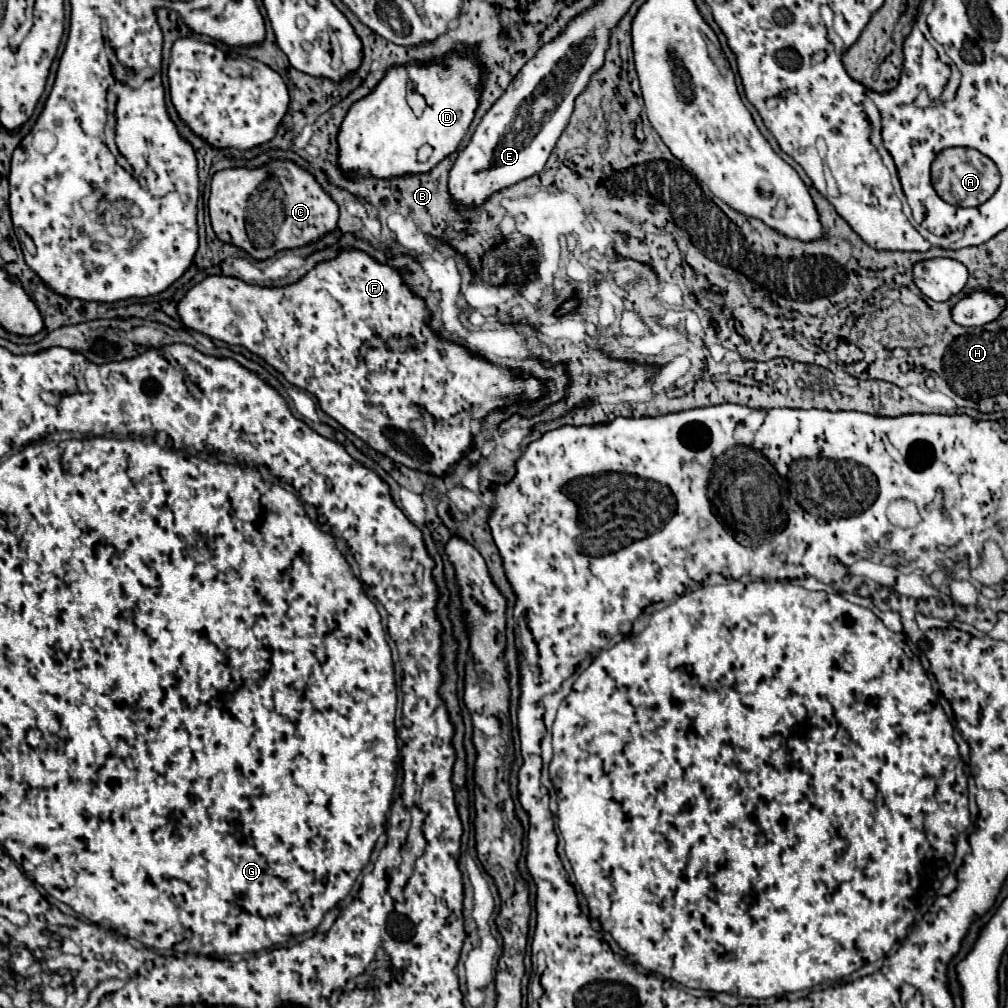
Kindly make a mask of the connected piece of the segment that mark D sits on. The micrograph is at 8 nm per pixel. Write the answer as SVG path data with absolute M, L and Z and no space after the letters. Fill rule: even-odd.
M446 54L442 66L414 64L390 68L376 90L348 110L338 132L338 168L348 180L356 176L388 180L430 172L446 156L456 152L474 118L480 92L478 74L480 70L472 58L458 58L456 54ZM408 82L412 82L414 90L426 100L426 110L420 118L414 116L406 102ZM422 144L434 148L424 164L416 160Z

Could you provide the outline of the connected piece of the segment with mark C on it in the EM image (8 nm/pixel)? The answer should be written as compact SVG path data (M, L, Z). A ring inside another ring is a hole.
M274 160L270 170L222 170L212 178L208 212L218 240L232 244L262 262L280 250L304 248L338 228L338 206L314 176L292 162Z

